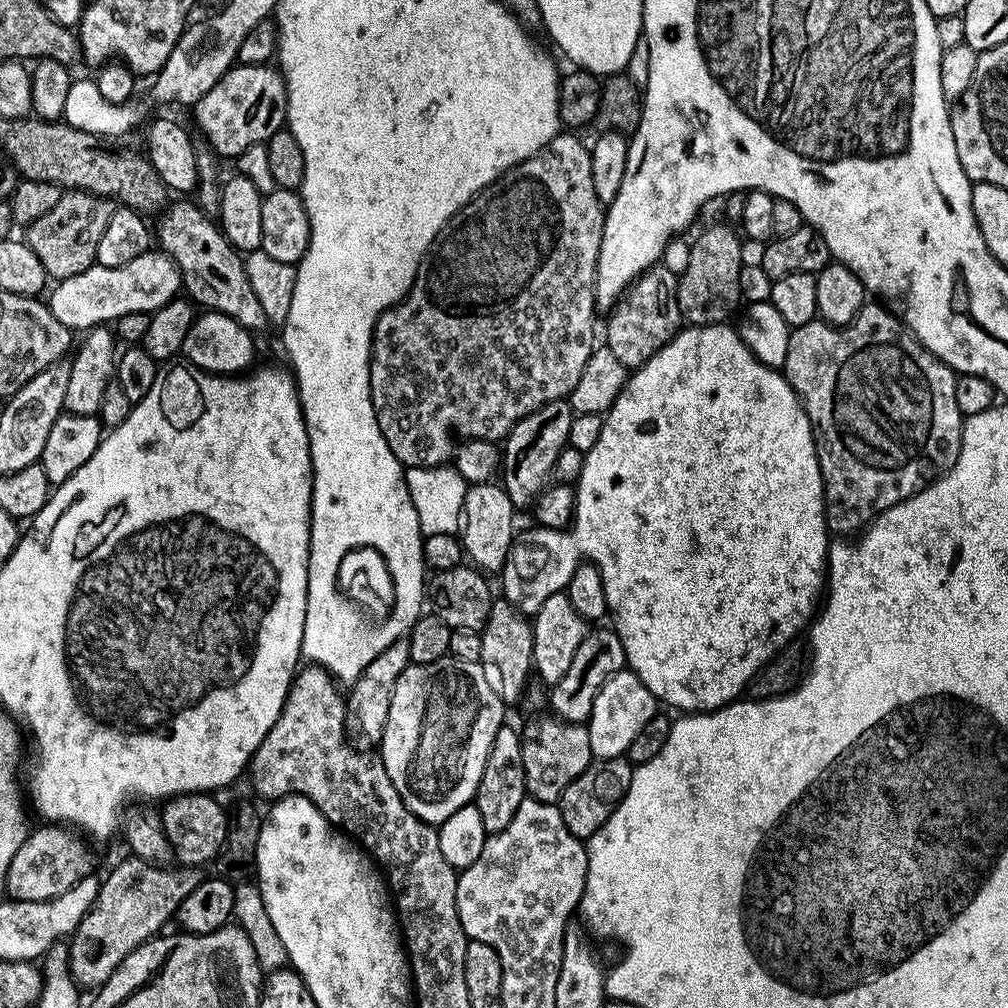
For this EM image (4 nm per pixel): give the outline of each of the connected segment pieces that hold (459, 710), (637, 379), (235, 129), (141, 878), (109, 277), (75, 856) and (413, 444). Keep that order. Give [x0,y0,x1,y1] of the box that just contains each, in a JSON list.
[[378,655,506,825],[502,323,830,714],[194,64,288,158],[67,859,202,990],[46,250,182,330],[3,824,93,901],[370,130,606,468]]

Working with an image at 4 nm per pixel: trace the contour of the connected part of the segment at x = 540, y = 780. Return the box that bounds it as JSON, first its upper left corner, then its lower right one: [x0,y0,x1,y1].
[520,714,592,804]

